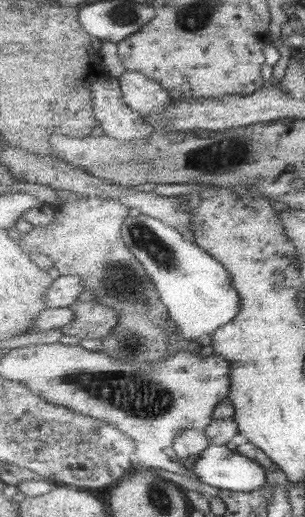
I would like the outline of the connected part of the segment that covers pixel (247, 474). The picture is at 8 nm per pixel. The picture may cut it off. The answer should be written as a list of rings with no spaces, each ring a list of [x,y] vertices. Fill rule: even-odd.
[[[241,454],[229,458],[201,458],[195,464],[198,479],[222,491],[251,493],[267,484],[266,468]]]

